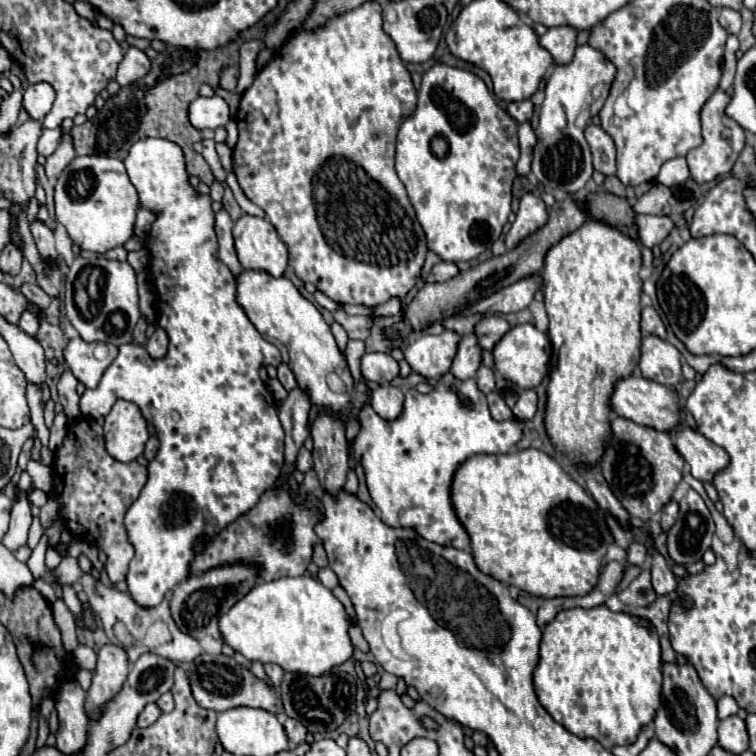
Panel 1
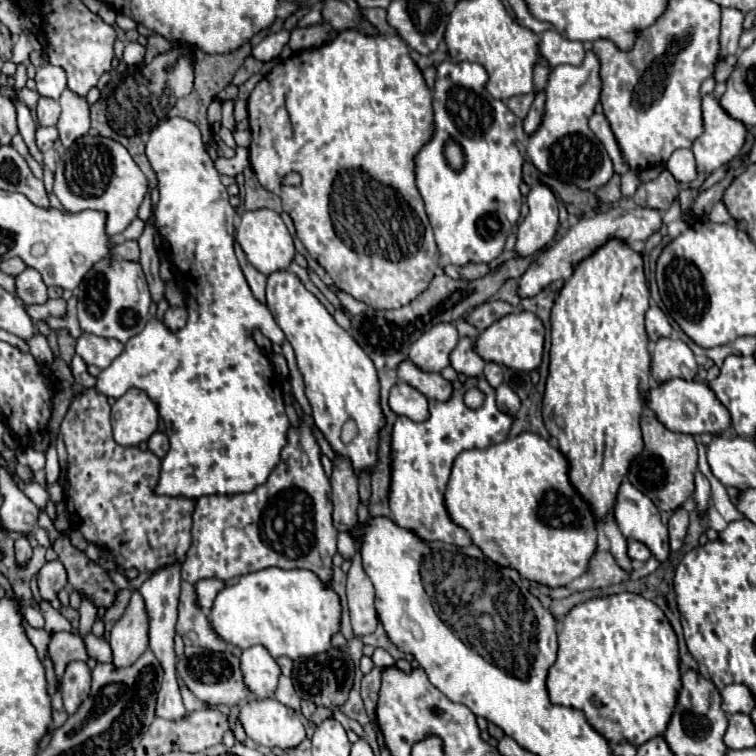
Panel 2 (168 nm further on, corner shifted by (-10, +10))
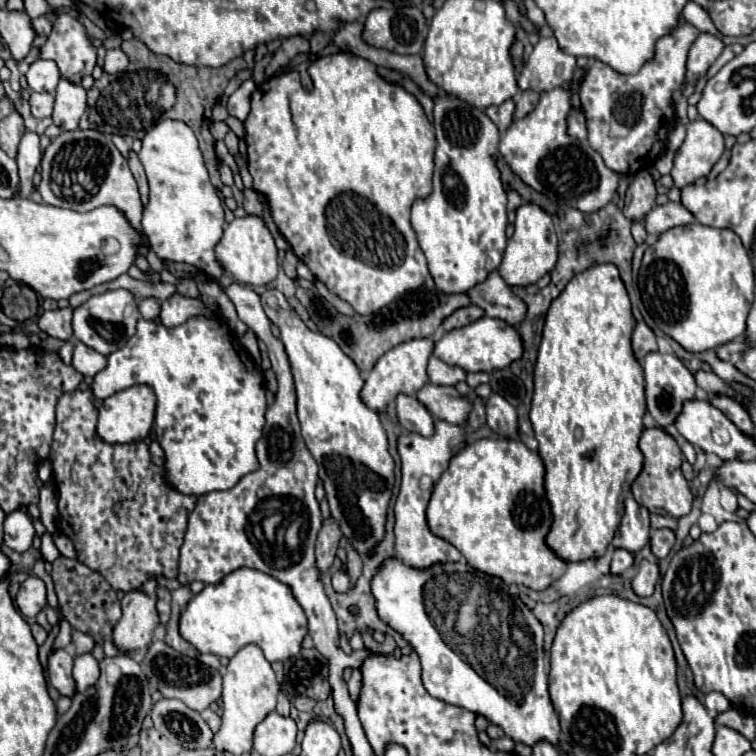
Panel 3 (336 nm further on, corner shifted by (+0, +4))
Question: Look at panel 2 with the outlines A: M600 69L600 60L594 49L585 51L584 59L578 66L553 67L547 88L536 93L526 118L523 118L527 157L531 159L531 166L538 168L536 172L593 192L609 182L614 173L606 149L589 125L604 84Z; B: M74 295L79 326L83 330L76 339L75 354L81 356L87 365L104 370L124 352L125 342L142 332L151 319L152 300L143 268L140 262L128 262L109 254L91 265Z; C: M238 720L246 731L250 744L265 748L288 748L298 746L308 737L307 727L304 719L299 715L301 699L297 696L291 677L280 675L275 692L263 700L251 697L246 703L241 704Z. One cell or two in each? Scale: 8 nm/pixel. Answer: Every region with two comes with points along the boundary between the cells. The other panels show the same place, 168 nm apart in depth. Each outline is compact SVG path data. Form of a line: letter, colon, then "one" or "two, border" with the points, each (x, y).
A: two, border (545, 91), (541, 123), (535, 132), (527, 137)
B: two, border (83, 332), (87, 331), (102, 337), (113, 337), (120, 339), (124, 343)
C: two, border (270, 695), (285, 705), (292, 707), (297, 712)

